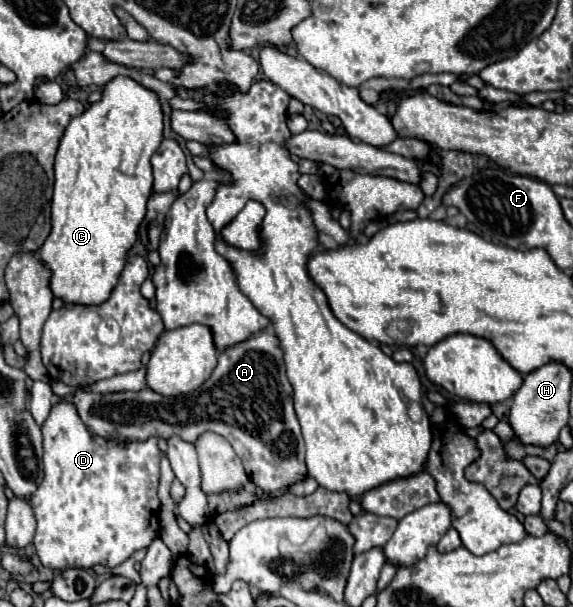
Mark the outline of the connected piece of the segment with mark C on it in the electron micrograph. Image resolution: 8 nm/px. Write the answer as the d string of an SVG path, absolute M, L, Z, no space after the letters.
M130 76L112 78L102 92L102 100L74 118L56 152L56 182L52 198L52 232L38 250L38 260L50 270L50 290L66 304L102 304L126 264L126 254L138 238L138 226L146 216L146 202L152 194L150 158L162 142L164 112L158 94Z

